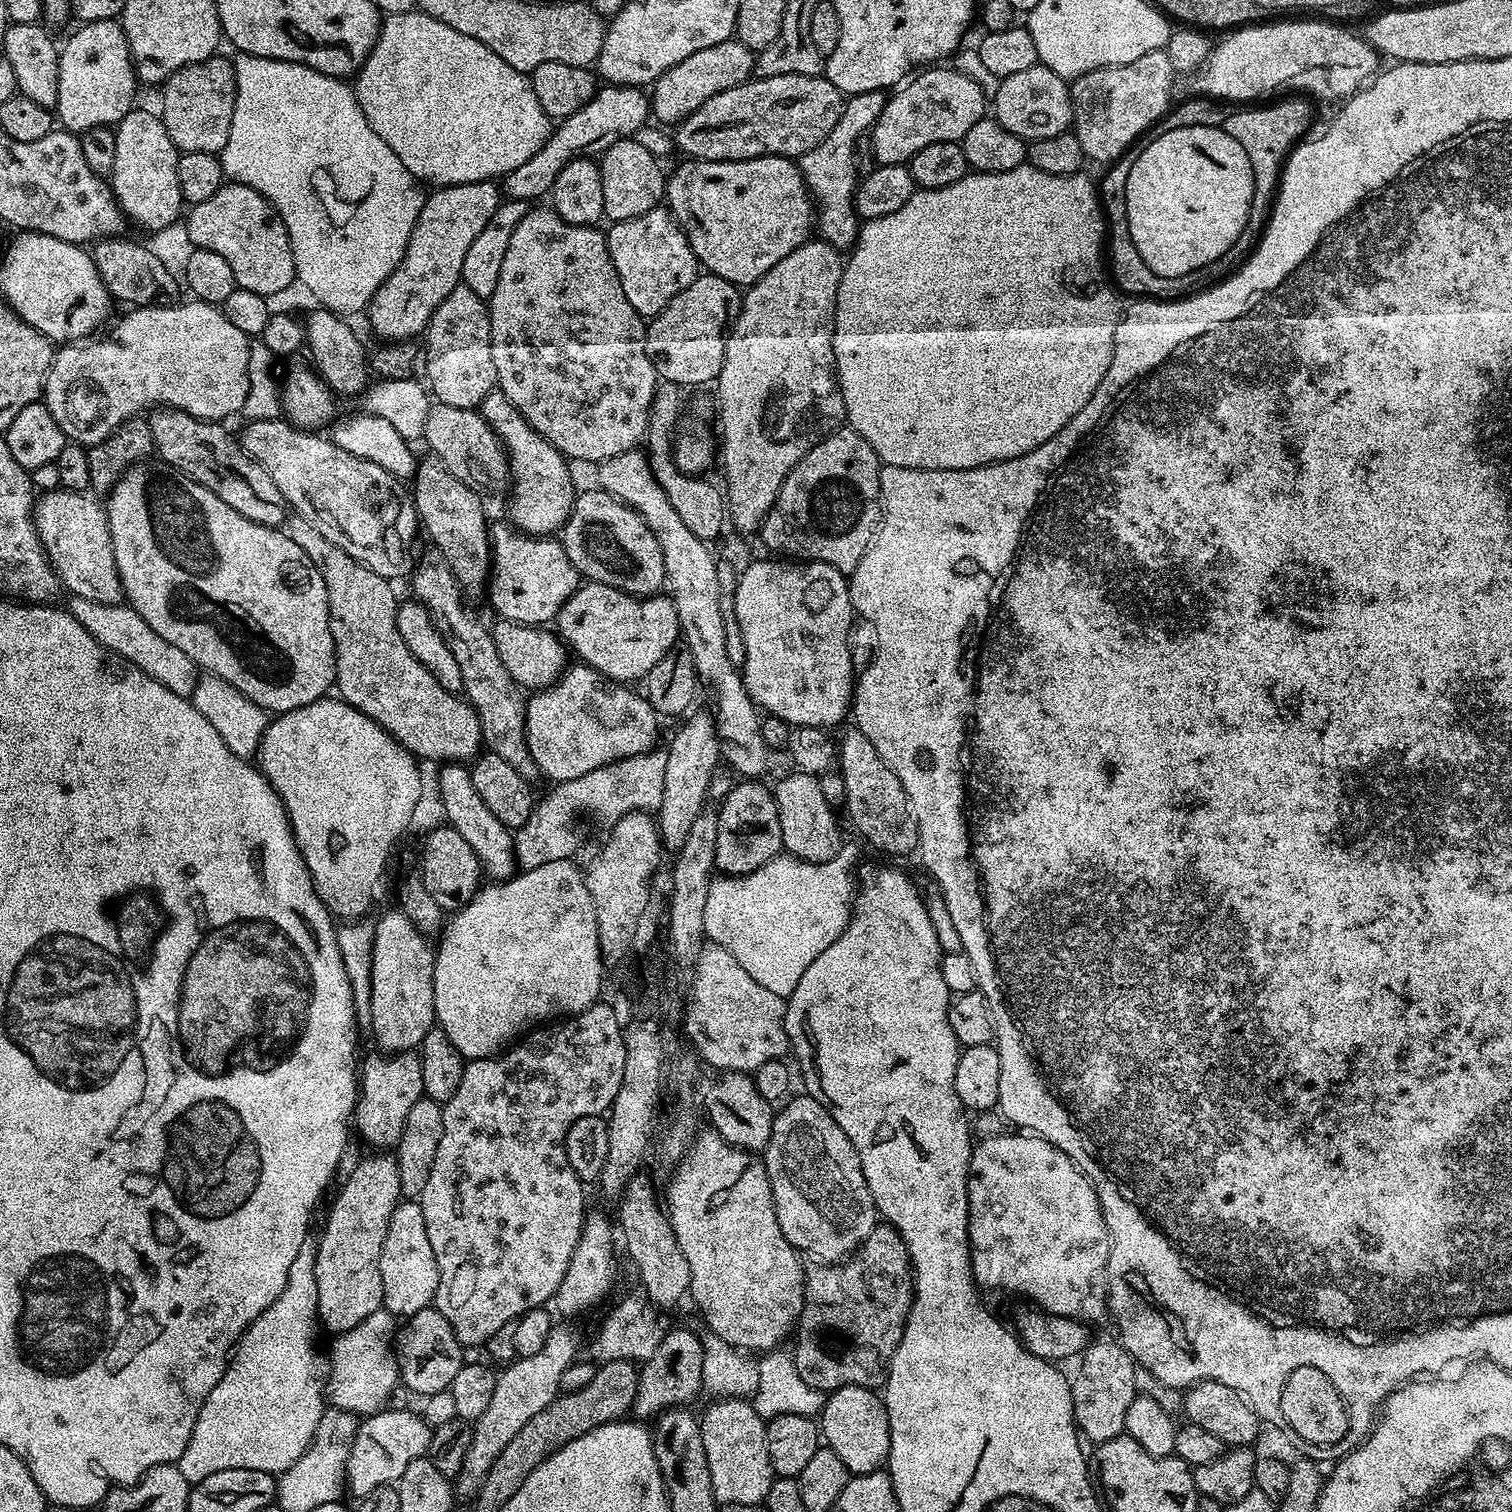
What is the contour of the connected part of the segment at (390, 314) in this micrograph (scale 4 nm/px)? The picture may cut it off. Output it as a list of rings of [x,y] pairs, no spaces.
[[[483,180],[482,182],[470,182],[469,184],[455,184],[449,188],[437,187],[436,192],[425,199],[422,210],[418,214],[418,222],[410,234],[410,242],[404,251],[402,262],[382,282],[374,294],[374,298],[368,304],[366,317],[368,324],[372,327],[372,332],[384,342],[408,342],[425,331],[438,306],[454,290],[456,285],[461,283],[460,275],[462,274],[462,261],[466,258],[466,250],[470,250],[470,242],[486,230],[486,222],[494,218],[498,206],[502,203],[502,188],[496,180]]]

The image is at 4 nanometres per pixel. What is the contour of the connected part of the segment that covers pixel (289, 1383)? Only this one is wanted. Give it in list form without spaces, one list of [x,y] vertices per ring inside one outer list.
[[[312,1234],[304,1239],[290,1265],[286,1290],[282,1290],[243,1332],[218,1386],[210,1390],[210,1398],[206,1398],[198,1422],[194,1422],[194,1434],[190,1434],[190,1442],[178,1461],[182,1478],[186,1478],[190,1486],[202,1482],[202,1478],[210,1478],[210,1474],[218,1474],[218,1470],[245,1468],[281,1474],[294,1466],[311,1446],[319,1419],[326,1409],[329,1362],[325,1349],[324,1352],[320,1349],[322,1325],[318,1314],[318,1278],[314,1278],[317,1243],[317,1237]]]

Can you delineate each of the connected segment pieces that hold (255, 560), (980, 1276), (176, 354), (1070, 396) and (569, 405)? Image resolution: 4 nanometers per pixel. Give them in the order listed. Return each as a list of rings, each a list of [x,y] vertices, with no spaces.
[[[141,462],[132,465],[120,475],[120,480],[106,496],[106,511],[110,526],[110,542],[114,546],[114,562],[118,566],[120,584],[124,587],[123,599],[128,607],[133,608],[170,646],[186,653],[186,658],[195,662],[197,669],[230,682],[250,702],[262,706],[269,714],[286,714],[290,710],[310,708],[316,700],[325,699],[333,691],[336,683],[336,647],[334,634],[330,634],[330,610],[326,582],[322,582],[322,574],[310,562],[310,558],[302,550],[302,546],[289,538],[287,531],[280,528],[267,528],[258,522],[250,522],[250,518],[242,518],[238,510],[226,506],[218,494],[206,490],[198,482],[194,482],[184,472],[163,462]]]
[[[1016,1134],[1020,1136],[992,1136],[989,1140],[984,1140],[975,1145],[972,1150],[972,1161],[968,1167],[968,1250],[972,1255],[972,1277],[976,1279],[977,1285],[981,1289],[987,1288],[1005,1288],[1008,1292],[1017,1292],[1020,1296],[1029,1296],[1029,1301],[1035,1302],[1043,1311],[1052,1312],[1056,1316],[1065,1316],[1074,1320],[1083,1320],[1085,1322],[1093,1322],[1092,1320],[1100,1320],[1106,1316],[1108,1312],[1108,1256],[1110,1254],[1110,1244],[1108,1242],[1108,1227],[1104,1221],[1104,1215],[1100,1209],[1098,1202],[1098,1194],[1094,1190],[1094,1186],[1087,1180],[1078,1165],[1069,1158],[1062,1150],[1058,1150],[1051,1142],[1042,1139],[1041,1136],[1035,1134]]]
[[[188,298],[185,304],[173,302],[170,304],[146,304],[143,306],[132,306],[127,309],[128,313],[117,322],[111,325],[112,333],[97,335],[95,338],[85,338],[65,343],[55,349],[52,357],[52,365],[48,371],[48,377],[44,379],[44,394],[42,403],[54,414],[54,422],[64,431],[65,437],[69,441],[85,446],[91,446],[102,442],[117,426],[124,421],[139,417],[157,406],[165,408],[177,408],[191,416],[197,416],[199,420],[210,420],[213,422],[227,421],[227,416],[243,413],[246,394],[250,390],[250,378],[248,377],[248,367],[250,366],[250,350],[252,344],[250,337],[242,334],[238,326],[234,326],[224,317],[223,311],[217,305],[208,304],[204,300]]]
[[[1021,166],[1005,172],[969,171],[967,176],[950,186],[917,190],[899,210],[894,210],[894,214],[863,221],[859,225],[856,243],[850,255],[844,265],[842,282],[838,282],[838,298],[836,299],[836,321],[832,339],[832,349],[836,359],[836,380],[840,383],[847,427],[862,434],[862,438],[870,442],[874,454],[878,454],[881,465],[889,464],[914,470],[966,470],[987,464],[997,464],[999,460],[1018,458],[1022,454],[1030,454],[1030,450],[1038,450],[1042,442],[1050,442],[1050,438],[1054,438],[1054,434],[1058,434],[1058,430],[1062,430],[1062,426],[1066,426],[1066,422],[1070,422],[1070,418],[1074,418],[1074,414],[1078,414],[1078,410],[1082,410],[1082,406],[1086,406],[1086,402],[1094,398],[1094,390],[1102,386],[1102,378],[1106,378],[1106,370],[1110,370],[1110,358],[1114,354],[1114,334],[1120,325],[1122,307],[1120,308],[1119,302],[1116,301],[1117,293],[1106,275],[1106,221],[1100,207],[1098,188],[1093,181],[1091,184],[1084,174],[1075,176],[1050,174],[1046,178],[1038,178],[1036,169],[1031,166]]]
[[[533,207],[514,226],[514,234],[510,234],[510,246],[506,246],[506,258],[502,258],[502,271],[498,274],[498,286],[494,286],[494,294],[487,300],[488,317],[490,318],[490,338],[492,339],[492,361],[498,381],[499,391],[510,398],[510,402],[522,414],[522,418],[538,430],[550,443],[571,461],[603,463],[620,453],[637,449],[645,439],[649,424],[649,414],[653,396],[658,385],[658,377],[650,358],[646,354],[645,317],[639,316],[630,306],[626,294],[622,291],[622,282],[618,282],[618,270],[614,270],[614,262],[610,258],[608,238],[596,226],[587,224],[571,224],[560,215],[553,212],[551,207]]]

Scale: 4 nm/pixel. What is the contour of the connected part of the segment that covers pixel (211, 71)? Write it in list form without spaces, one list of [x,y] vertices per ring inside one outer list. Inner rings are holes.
[[[223,54],[206,58],[202,62],[194,62],[182,70],[169,76],[162,85],[164,97],[160,100],[159,115],[166,126],[166,134],[174,142],[181,153],[210,152],[219,154],[226,146],[226,138],[230,138],[230,122],[234,118],[234,98],[236,97],[236,65]]]

